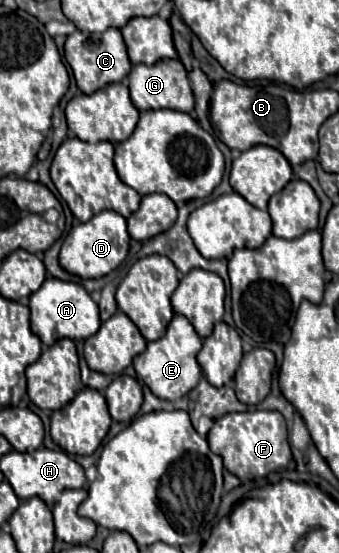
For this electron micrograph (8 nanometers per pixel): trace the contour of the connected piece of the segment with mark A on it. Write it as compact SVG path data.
M55 277L45 279L45 283L31 295L29 309L31 309L31 331L45 345L53 345L55 337L67 337L73 341L87 339L95 335L101 327L97 303L89 297L89 293L81 285L71 281L55 281Z

